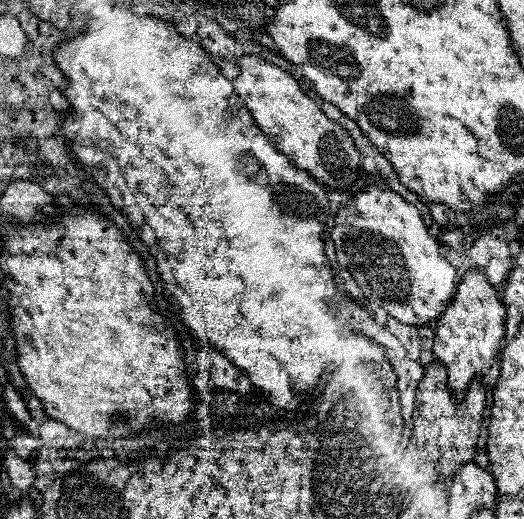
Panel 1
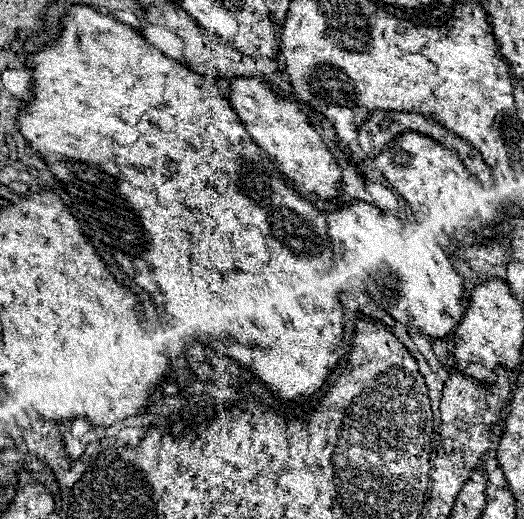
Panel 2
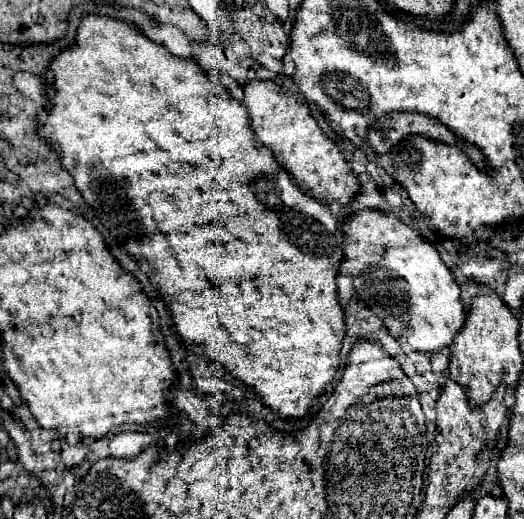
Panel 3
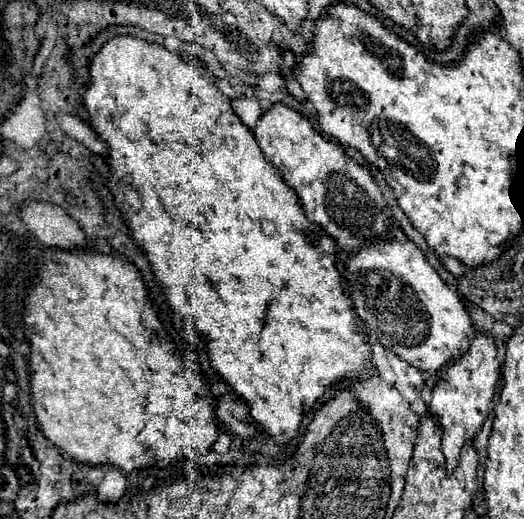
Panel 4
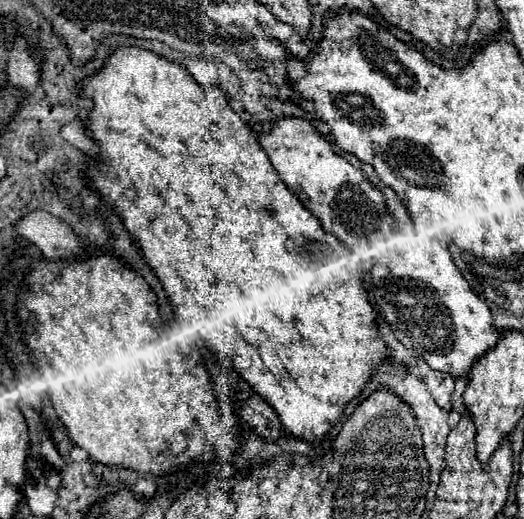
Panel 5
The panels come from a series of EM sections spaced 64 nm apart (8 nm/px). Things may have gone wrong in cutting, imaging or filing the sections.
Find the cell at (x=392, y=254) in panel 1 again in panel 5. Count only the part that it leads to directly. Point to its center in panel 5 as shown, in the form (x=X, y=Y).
(x=432, y=311)

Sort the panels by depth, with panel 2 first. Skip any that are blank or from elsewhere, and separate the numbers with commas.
2, 3, 1, 5, 4

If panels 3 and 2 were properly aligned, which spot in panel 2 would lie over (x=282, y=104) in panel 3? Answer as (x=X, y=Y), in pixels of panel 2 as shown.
(x=276, y=107)

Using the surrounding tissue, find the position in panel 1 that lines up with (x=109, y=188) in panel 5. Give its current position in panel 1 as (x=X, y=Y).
(x=102, y=160)

